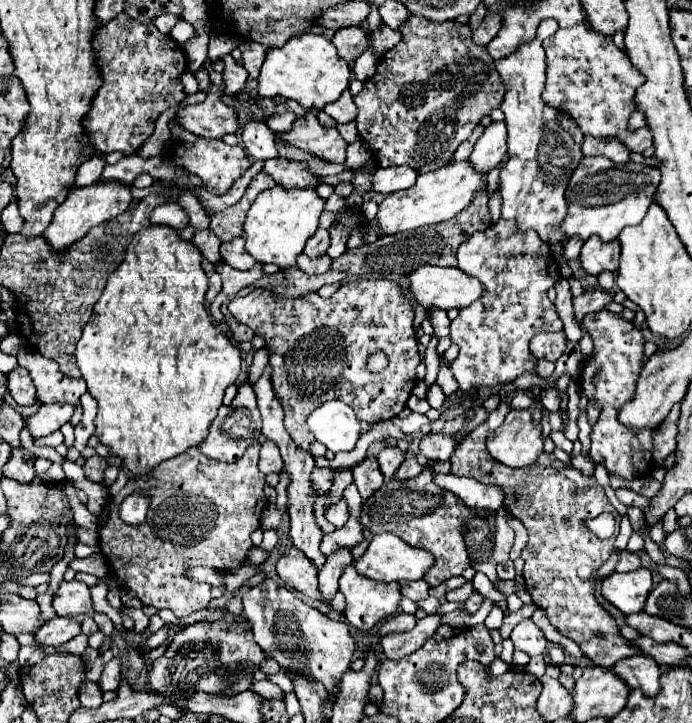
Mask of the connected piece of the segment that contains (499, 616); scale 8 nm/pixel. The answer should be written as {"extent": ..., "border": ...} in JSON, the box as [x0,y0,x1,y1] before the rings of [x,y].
{"extent":[484,602,504,628],"border":[[[492,602],[492,610],[490,610],[490,614],[488,614],[488,618],[486,618],[486,622],[484,622],[484,624],[486,624],[488,628],[500,628],[502,620],[504,620],[502,608],[500,608],[496,602]]]}

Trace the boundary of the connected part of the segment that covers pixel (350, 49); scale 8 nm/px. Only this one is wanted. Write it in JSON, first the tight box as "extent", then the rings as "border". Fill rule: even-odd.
{"extent":[332,26,366,64],"border":[[[360,26],[340,28],[336,30],[332,44],[338,50],[338,56],[344,58],[348,64],[352,64],[366,48],[366,32]]]}

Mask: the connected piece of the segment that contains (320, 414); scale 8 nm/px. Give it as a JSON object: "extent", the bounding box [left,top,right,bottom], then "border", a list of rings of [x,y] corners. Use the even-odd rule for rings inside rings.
{"extent":[306,400,360,452],"border":[[[328,400],[312,410],[312,414],[306,418],[306,424],[312,436],[332,452],[352,450],[360,438],[356,414],[340,400]]]}

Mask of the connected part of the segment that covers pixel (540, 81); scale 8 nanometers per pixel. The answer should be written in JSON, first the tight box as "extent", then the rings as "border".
{"extent":[496,38,582,242],"border":[[[536,38],[524,42],[516,52],[496,60],[496,70],[506,88],[502,110],[508,128],[508,162],[500,170],[502,218],[514,220],[518,230],[534,230],[544,242],[564,242],[558,224],[566,216],[564,190],[570,174],[582,160],[580,146],[560,126],[558,110],[542,100],[546,82],[546,54]]]}

